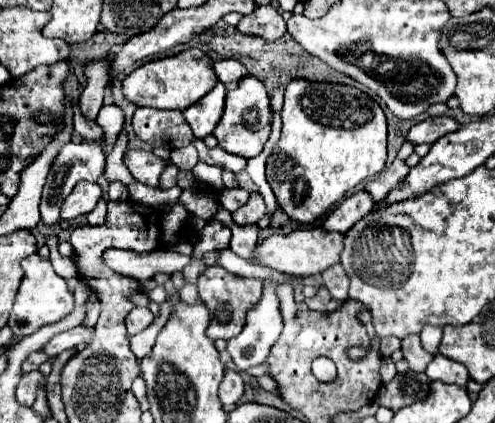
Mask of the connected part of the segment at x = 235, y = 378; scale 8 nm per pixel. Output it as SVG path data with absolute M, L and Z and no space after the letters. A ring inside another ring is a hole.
M227 369L225 371L225 379L221 381L221 387L219 387L219 399L225 407L229 405L235 405L243 395L243 379L241 379L241 373L233 371L233 369Z

